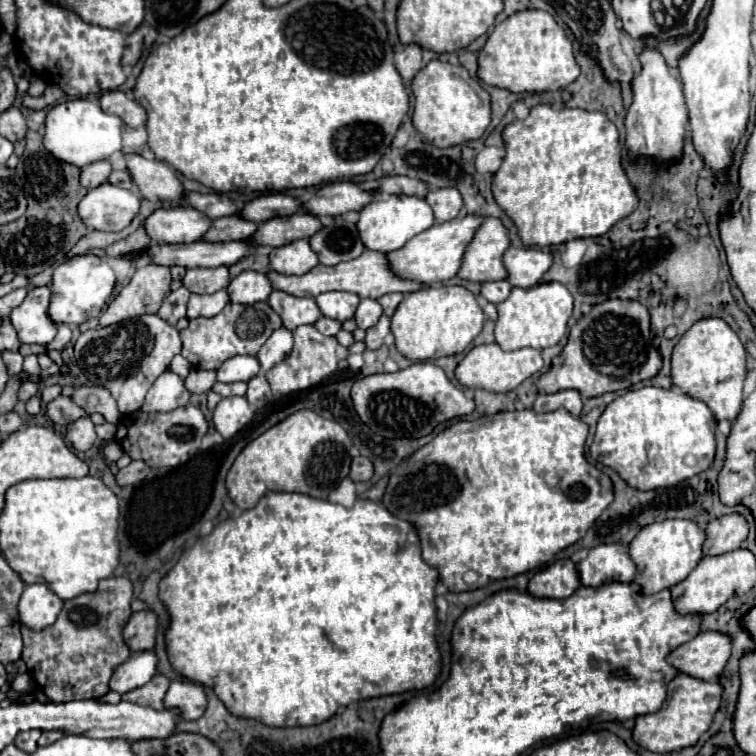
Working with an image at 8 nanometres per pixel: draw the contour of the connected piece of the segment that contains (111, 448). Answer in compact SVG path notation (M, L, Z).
M115 440L110 441L103 449L104 458L108 463L117 462L123 453L122 447L120 447L120 444Z

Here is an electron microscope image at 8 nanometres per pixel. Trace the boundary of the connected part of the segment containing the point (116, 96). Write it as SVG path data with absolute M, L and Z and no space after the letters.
M106 91L100 97L100 107L104 113L118 115L128 127L142 127L146 123L146 111L134 99L122 91Z

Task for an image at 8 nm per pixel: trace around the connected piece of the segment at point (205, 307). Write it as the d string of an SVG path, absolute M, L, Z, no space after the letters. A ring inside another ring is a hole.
M226 289L216 291L212 295L190 295L190 301L188 301L188 319L218 315L224 309L226 303L228 303Z

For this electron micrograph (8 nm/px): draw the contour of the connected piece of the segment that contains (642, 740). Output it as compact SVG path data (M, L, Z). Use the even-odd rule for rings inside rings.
M678 673L668 685L668 697L662 709L650 715L636 717L632 739L640 747L654 753L670 753L676 749L692 747L700 739L700 735L708 731L712 717L720 707L720 695L722 695L722 685L718 681L702 681L686 673Z

